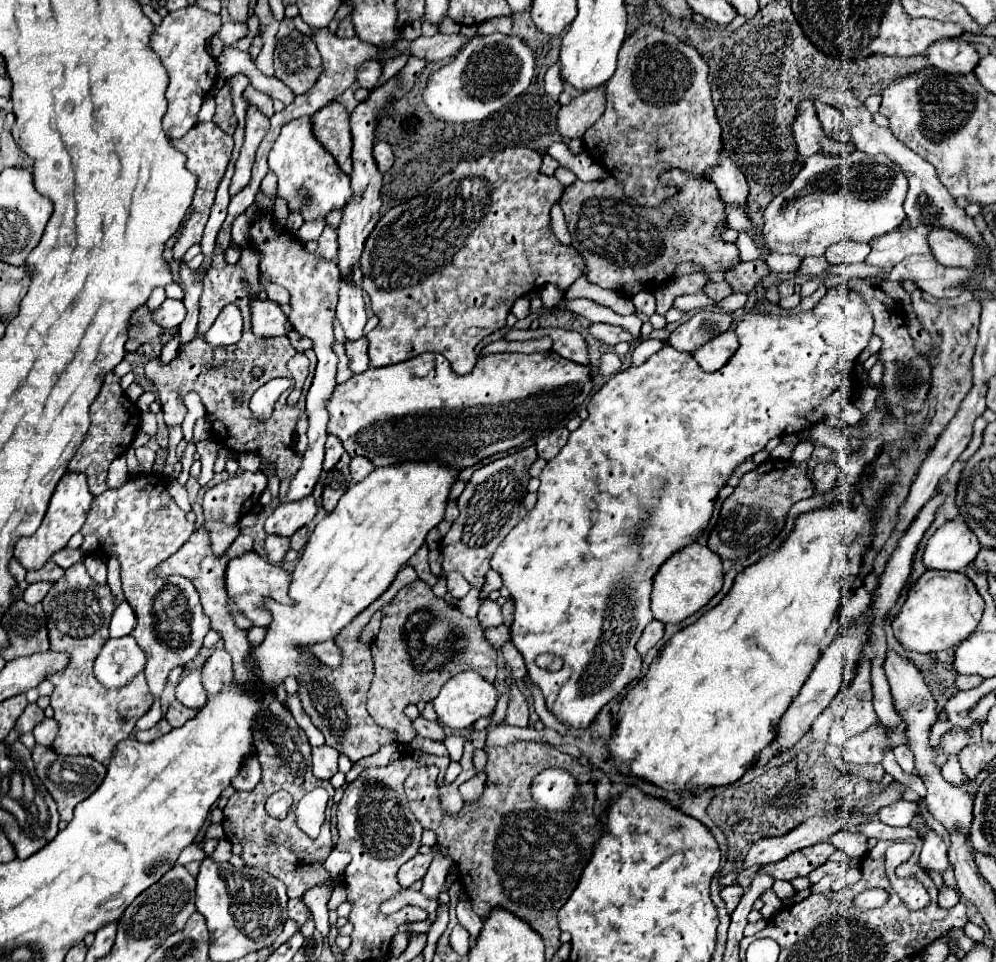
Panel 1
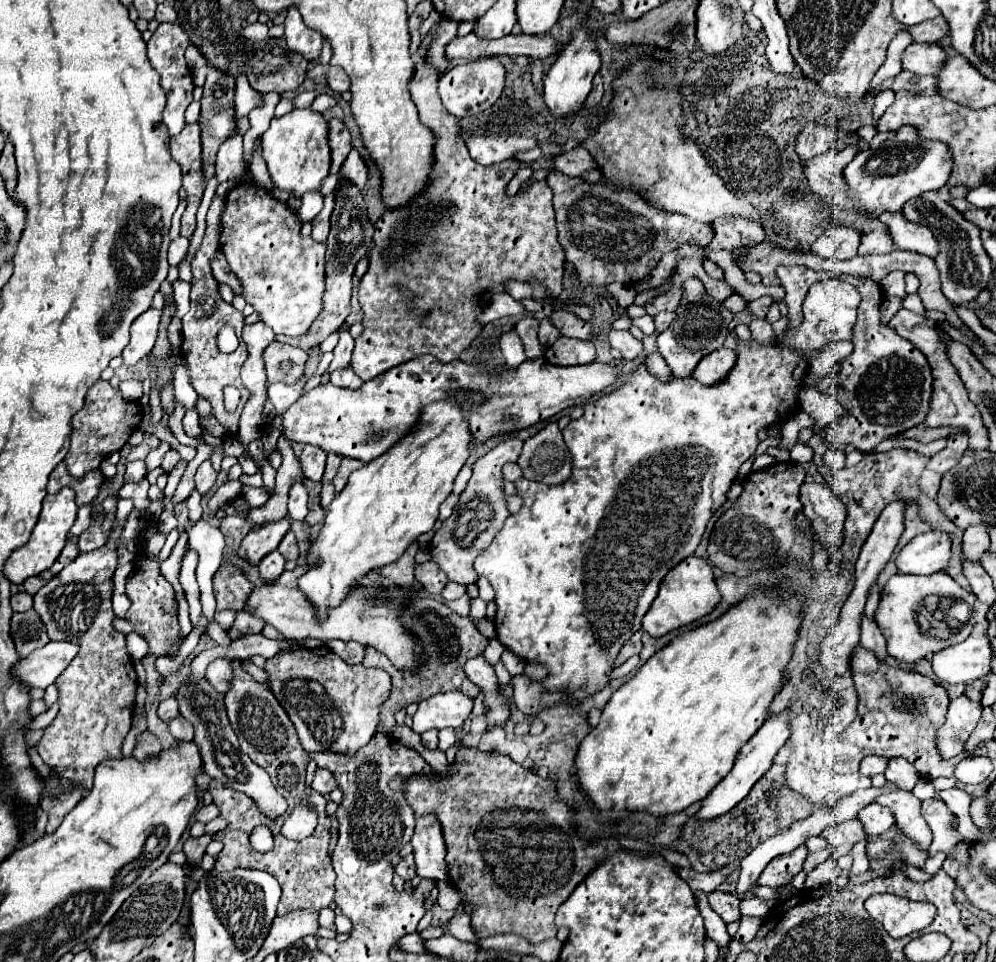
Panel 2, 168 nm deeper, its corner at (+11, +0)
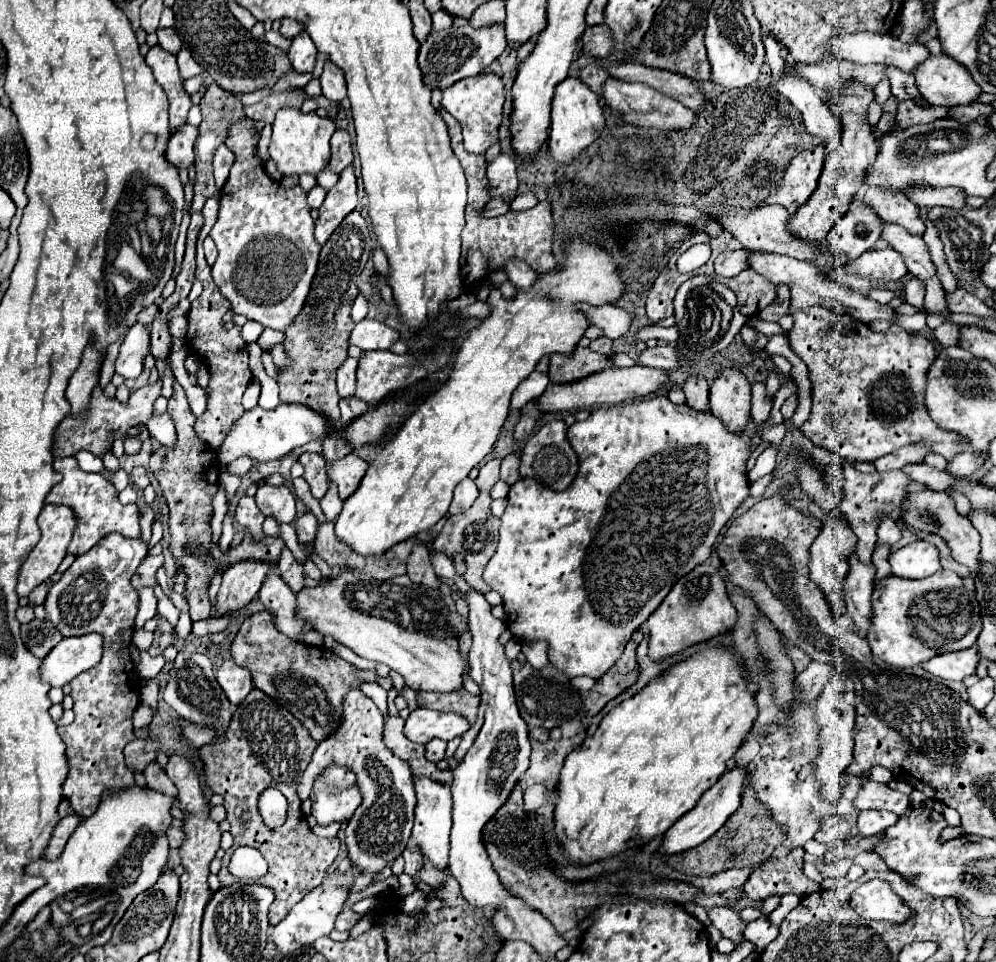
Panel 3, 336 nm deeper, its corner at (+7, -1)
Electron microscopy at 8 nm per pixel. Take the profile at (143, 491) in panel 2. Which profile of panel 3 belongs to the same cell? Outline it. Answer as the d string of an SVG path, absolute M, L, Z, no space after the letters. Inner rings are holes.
M105 468L101 471L101 474L103 474L111 484L113 484L118 492L121 492L128 486L128 474L123 469L119 469L114 474L110 474L110 472Z

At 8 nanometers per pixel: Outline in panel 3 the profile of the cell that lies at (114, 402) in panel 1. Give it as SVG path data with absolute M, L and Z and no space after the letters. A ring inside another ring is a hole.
M147 384L135 392L131 392L127 402L119 402L117 398L109 398L103 394L103 388L93 388L91 398L89 398L89 406L85 412L75 414L75 416L67 416L59 428L57 428L57 440L53 446L53 456L75 456L81 450L89 450L91 454L103 458L113 442L117 438L123 438L125 454L133 454L139 450L141 442L137 436L127 436L125 432L129 432L129 428L133 428L139 422L147 422L149 416L153 416L153 402L155 398L161 394L161 384Z

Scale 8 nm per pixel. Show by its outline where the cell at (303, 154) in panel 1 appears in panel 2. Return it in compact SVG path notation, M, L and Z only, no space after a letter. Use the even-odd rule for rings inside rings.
M293 109L283 117L275 117L271 127L263 133L263 159L267 163L271 181L289 193L301 197L307 191L317 191L321 181L329 175L329 121L313 109Z

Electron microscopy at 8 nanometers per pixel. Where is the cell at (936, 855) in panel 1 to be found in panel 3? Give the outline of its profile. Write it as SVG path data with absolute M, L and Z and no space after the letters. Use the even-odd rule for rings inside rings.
M865 780L859 796L855 798L855 806L859 810L891 810L901 816L911 808L911 802L907 794L891 790L887 784Z

